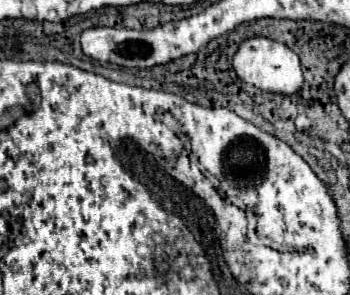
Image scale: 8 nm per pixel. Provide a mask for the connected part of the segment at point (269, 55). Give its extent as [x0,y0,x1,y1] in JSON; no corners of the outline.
[234,36,302,96]

